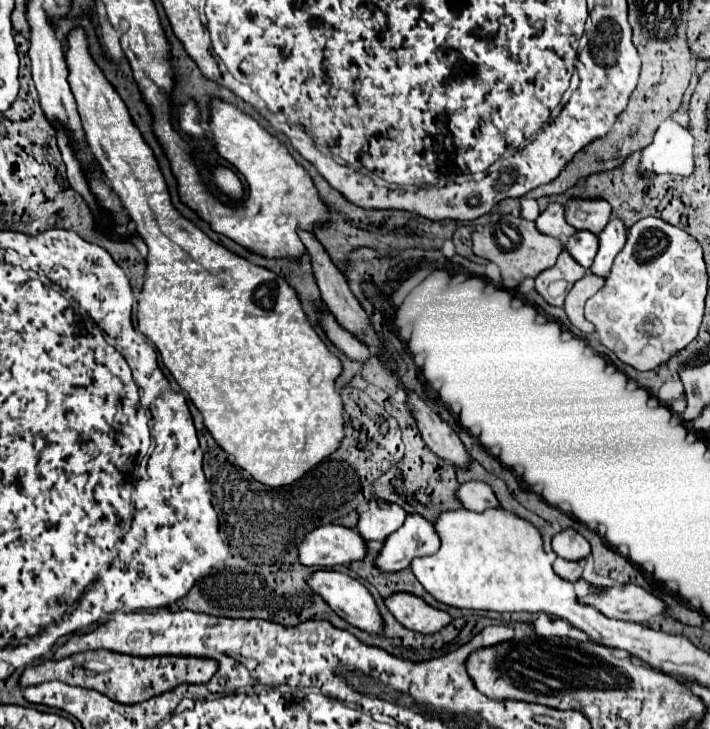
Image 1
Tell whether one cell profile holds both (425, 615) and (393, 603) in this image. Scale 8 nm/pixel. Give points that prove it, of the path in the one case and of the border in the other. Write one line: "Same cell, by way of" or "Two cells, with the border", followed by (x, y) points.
Same cell, by way of (416, 605)

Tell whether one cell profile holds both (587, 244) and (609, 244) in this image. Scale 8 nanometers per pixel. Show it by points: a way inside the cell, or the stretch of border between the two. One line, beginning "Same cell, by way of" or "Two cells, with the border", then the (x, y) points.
Two cells, with the border (587, 269), (592, 265), (592, 262), (594, 261), (596, 254), (598, 253), (599, 240), (597, 235)

